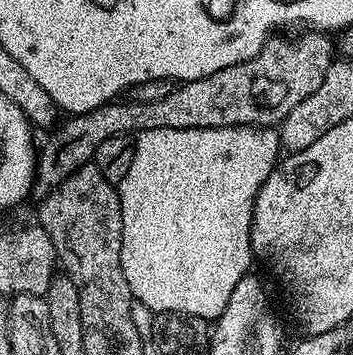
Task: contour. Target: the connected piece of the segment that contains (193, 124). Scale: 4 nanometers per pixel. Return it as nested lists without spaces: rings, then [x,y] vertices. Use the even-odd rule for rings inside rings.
[[[302,32],[295,42],[289,42],[286,38],[278,38],[279,36],[271,37],[270,41],[266,43],[265,48],[261,50],[256,56],[252,56],[248,60],[244,60],[240,64],[232,64],[228,68],[224,68],[220,72],[212,72],[212,76],[204,76],[200,80],[192,80],[191,82],[182,82],[175,85],[174,90],[169,92],[168,96],[162,100],[155,100],[140,102],[137,100],[130,100],[130,102],[122,102],[126,100],[115,100],[113,102],[105,102],[100,108],[92,108],[92,112],[84,112],[83,114],[75,114],[67,117],[57,128],[49,131],[50,139],[46,143],[39,145],[36,150],[36,186],[37,189],[42,189],[42,192],[49,192],[56,189],[62,181],[68,176],[72,176],[76,173],[81,166],[87,165],[93,159],[96,148],[100,144],[104,144],[104,140],[108,140],[108,136],[120,136],[121,134],[128,134],[131,136],[137,136],[143,134],[145,130],[151,130],[152,128],[224,128],[225,126],[260,126],[263,128],[277,127],[290,112],[292,108],[295,108],[296,104],[300,104],[302,100],[307,99],[308,96],[315,92],[316,88],[320,86],[324,81],[325,73],[328,72],[329,66],[336,61],[336,46],[332,41],[330,43],[331,35],[326,32]]]

